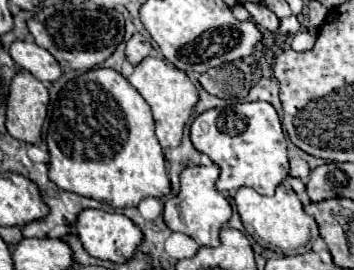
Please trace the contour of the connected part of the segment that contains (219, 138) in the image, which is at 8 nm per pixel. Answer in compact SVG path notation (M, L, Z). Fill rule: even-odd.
M266 101L236 103L200 113L190 125L190 141L220 167L216 181L218 191L252 187L260 195L272 195L288 175L286 137L276 109Z

